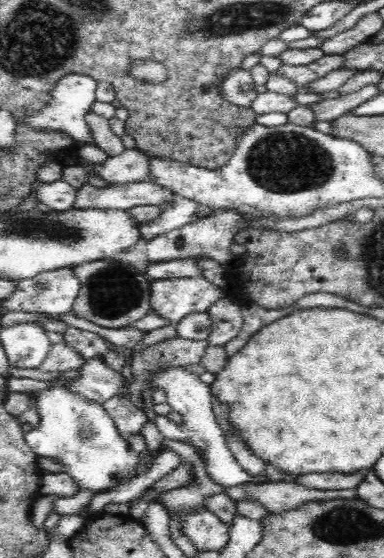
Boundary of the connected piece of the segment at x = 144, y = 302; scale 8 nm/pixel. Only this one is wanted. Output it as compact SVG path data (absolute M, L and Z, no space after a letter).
M106 259L81 263L72 268L74 275L81 283L78 298L72 309L72 314L76 315L76 317L82 317L107 329L121 329L130 328L133 322L142 320L142 317L145 317L151 311L150 285L154 283L155 279L141 272L131 264Z

